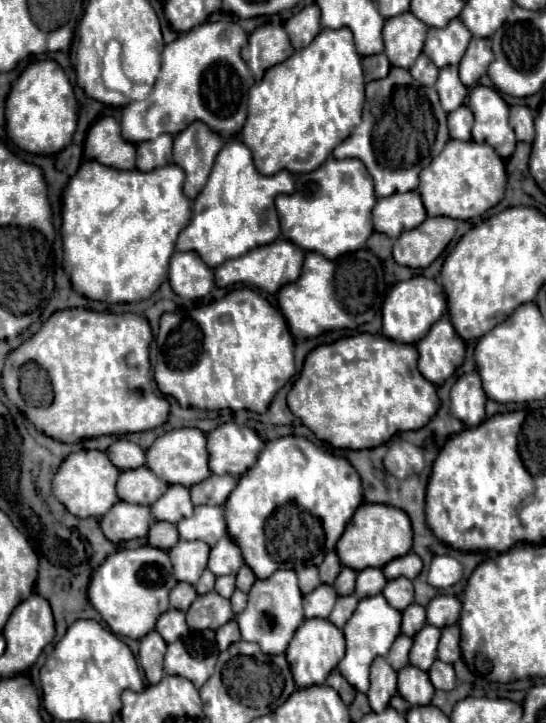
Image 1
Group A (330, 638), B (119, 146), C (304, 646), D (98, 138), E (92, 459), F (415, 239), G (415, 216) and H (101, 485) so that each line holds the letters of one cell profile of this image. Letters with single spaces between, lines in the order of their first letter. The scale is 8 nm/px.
A C
B D
E H
F
G

